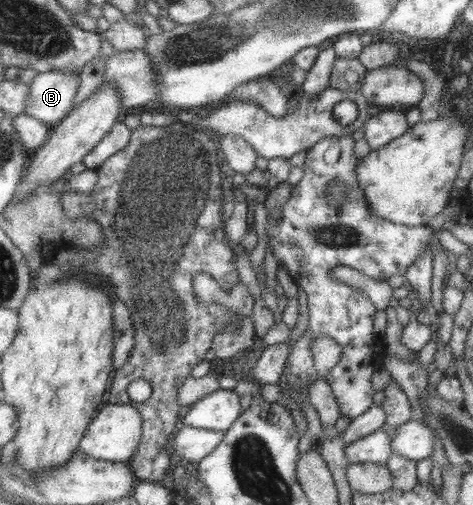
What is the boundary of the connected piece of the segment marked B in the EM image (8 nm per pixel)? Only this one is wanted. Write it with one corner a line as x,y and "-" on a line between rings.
52,70
39,73
30,84
27,113
49,123
59,124
72,110
80,89
80,72

